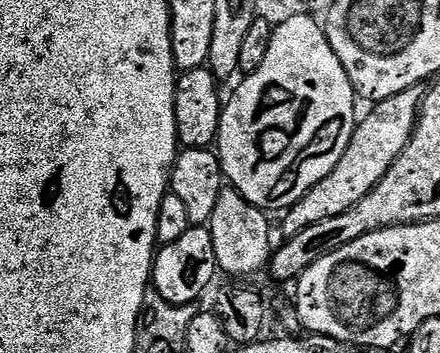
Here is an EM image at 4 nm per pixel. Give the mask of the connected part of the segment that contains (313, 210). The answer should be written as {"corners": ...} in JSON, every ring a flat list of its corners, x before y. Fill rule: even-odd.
{"corners":[[420,86,412,87,403,93,395,93,395,97,387,97,381,103,372,104,373,112,358,122,351,145,347,145,347,153,339,157,339,165,335,165,335,169,331,169,331,173,327,173,327,177,323,177,323,181,310,189,294,207,284,212,286,236,297,235,311,225,319,225,319,221,327,221,327,217,347,213,377,188,403,149,407,149,417,130,417,118,423,102,421,90]]}

